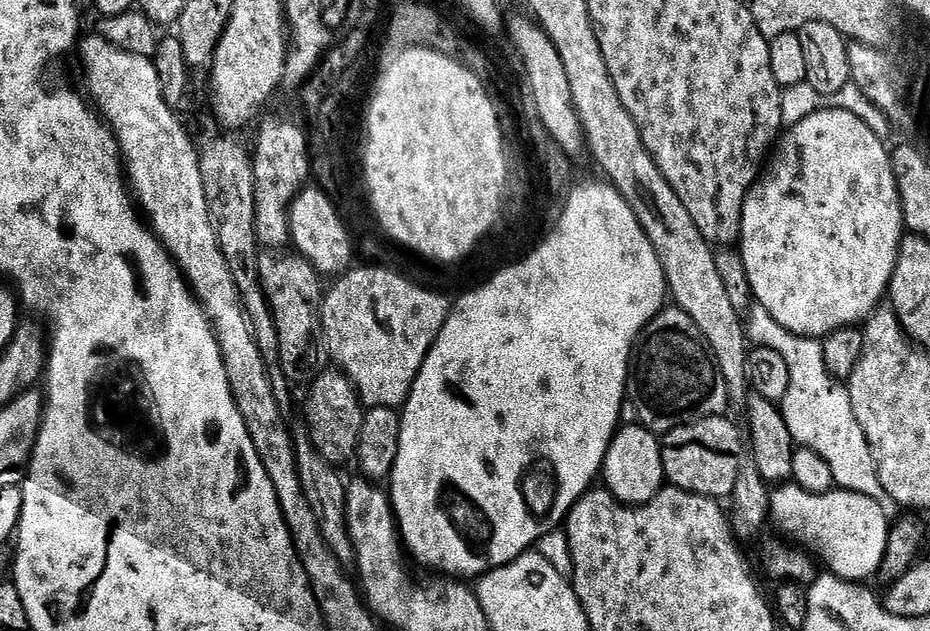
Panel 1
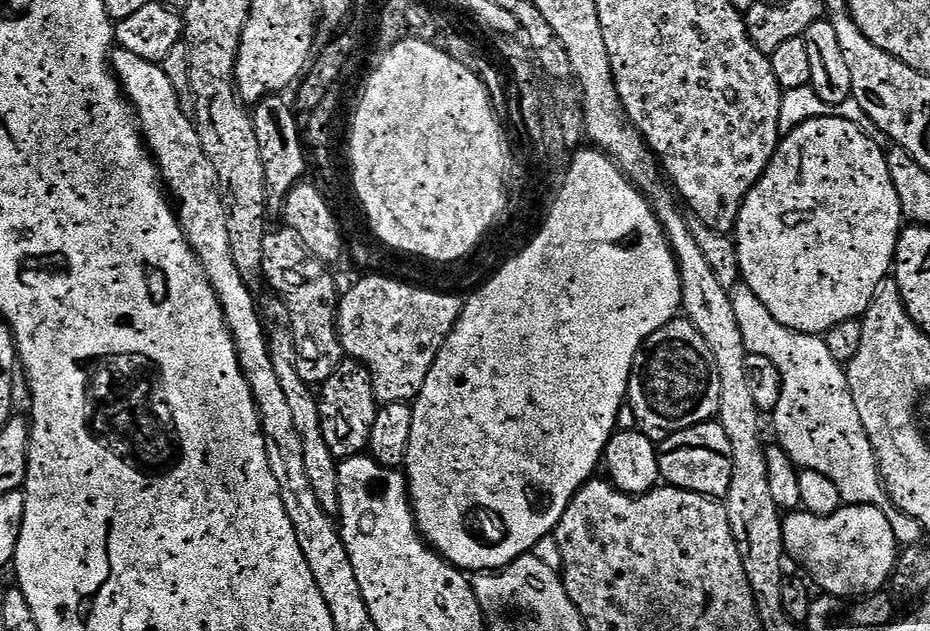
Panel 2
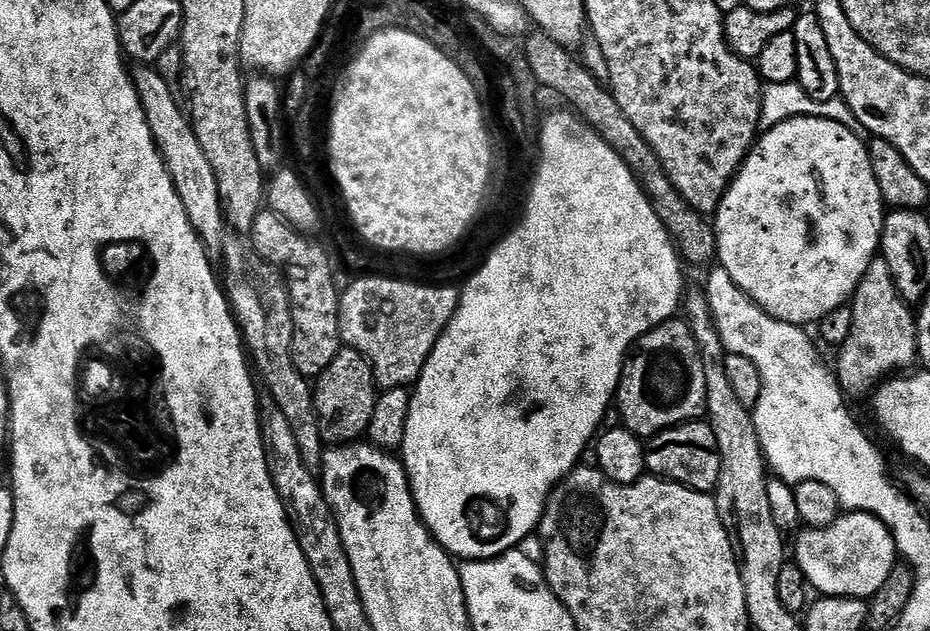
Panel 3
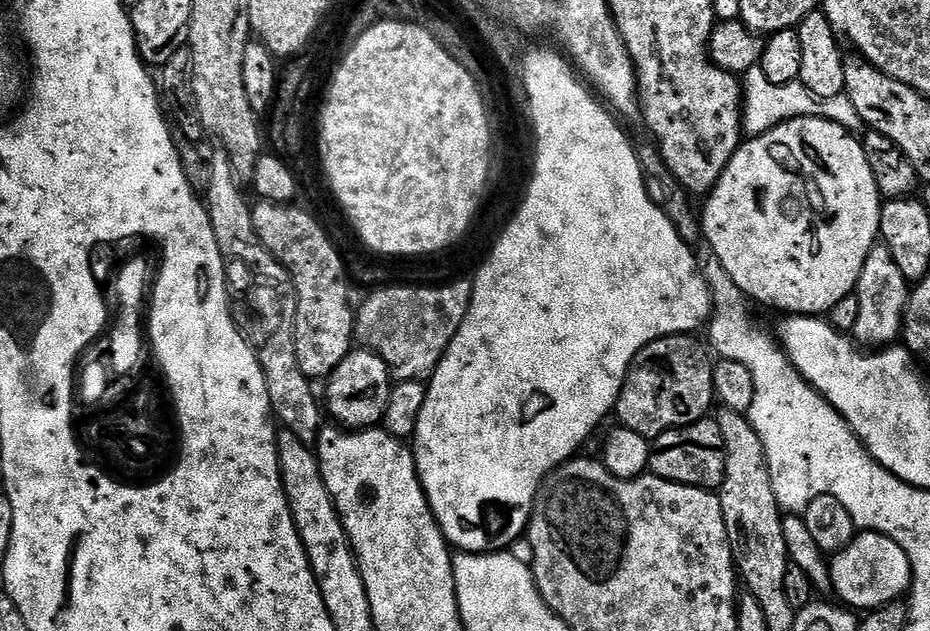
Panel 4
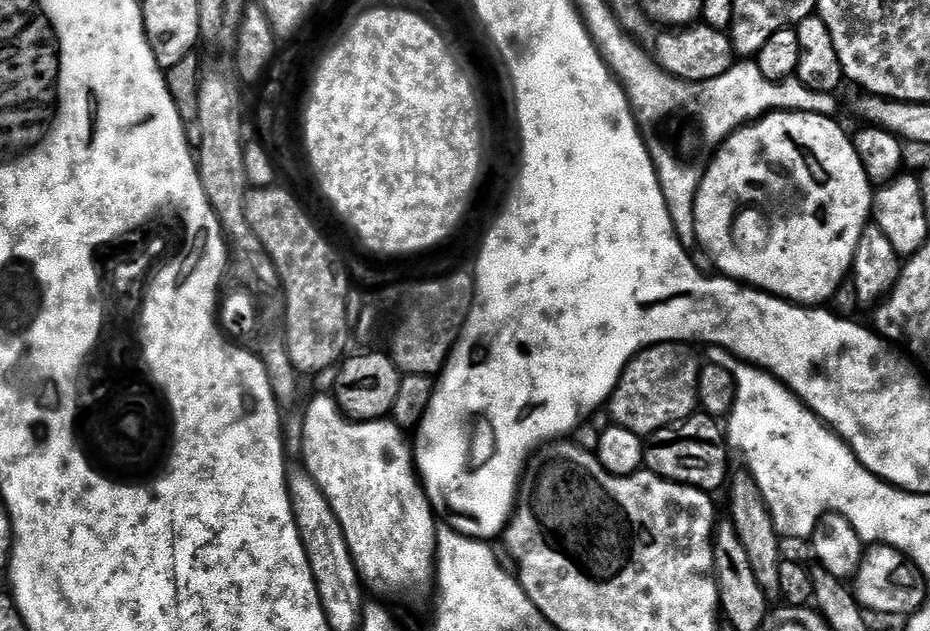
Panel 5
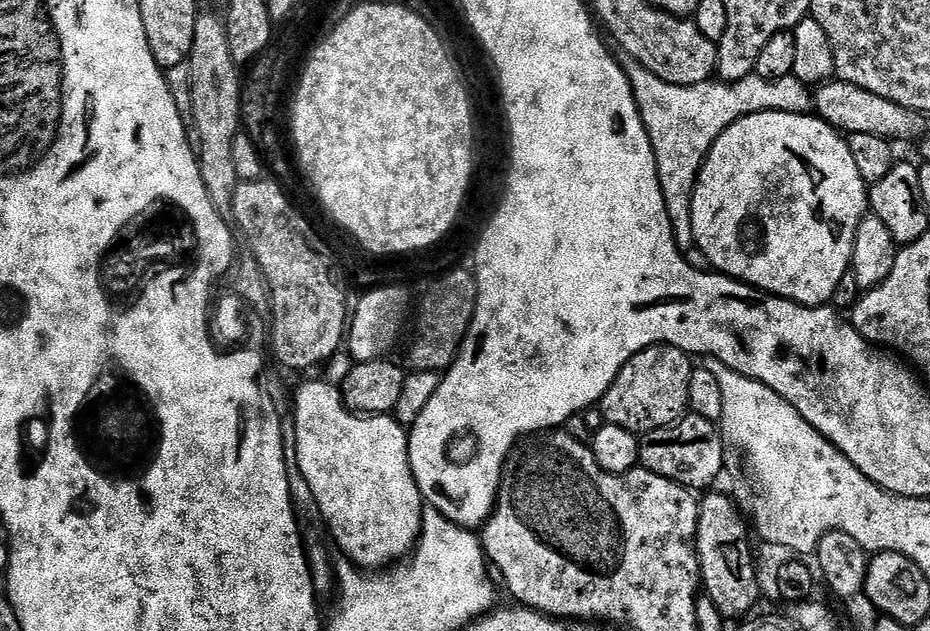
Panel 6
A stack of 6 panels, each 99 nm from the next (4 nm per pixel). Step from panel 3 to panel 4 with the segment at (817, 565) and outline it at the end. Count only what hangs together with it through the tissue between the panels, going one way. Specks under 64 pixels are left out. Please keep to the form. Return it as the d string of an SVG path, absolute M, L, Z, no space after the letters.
M877 532L856 534L844 549L831 557L830 571L832 592L840 595L839 599L852 610L871 610L883 604L895 604L912 586L912 567L902 546Z

